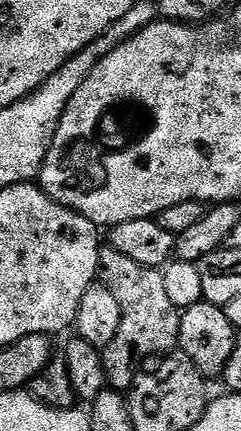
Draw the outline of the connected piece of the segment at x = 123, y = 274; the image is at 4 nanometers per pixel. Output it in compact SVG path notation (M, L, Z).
M108 246L101 249L99 280L104 288L115 294L121 310L119 334L115 334L115 338L101 353L105 383L112 391L128 393L137 381L139 369L144 365L141 363L148 356L160 357L172 353L178 347L181 312L167 295L164 277L164 271L139 266L139 262L119 254L119 250Z

